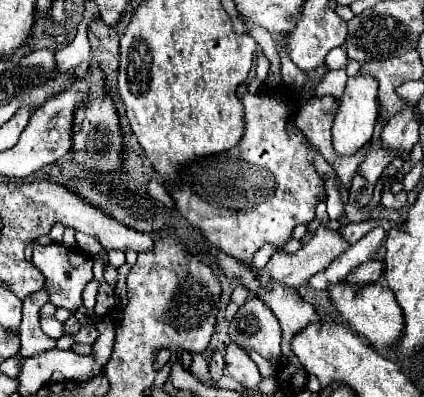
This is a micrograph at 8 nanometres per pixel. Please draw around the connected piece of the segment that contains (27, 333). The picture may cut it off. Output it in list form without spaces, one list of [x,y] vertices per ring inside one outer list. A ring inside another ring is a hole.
[[[43,286],[41,292],[31,294],[29,298],[25,298],[23,302],[23,320],[19,326],[19,340],[21,340],[21,348],[19,348],[19,366],[23,366],[23,362],[27,358],[31,358],[33,354],[41,354],[45,350],[53,350],[55,348],[55,340],[47,338],[41,332],[39,326],[39,310],[41,306],[49,300],[49,292]]]

